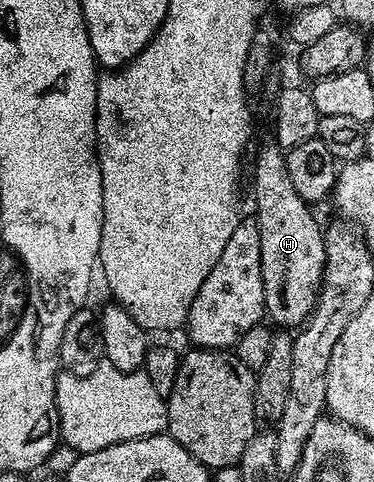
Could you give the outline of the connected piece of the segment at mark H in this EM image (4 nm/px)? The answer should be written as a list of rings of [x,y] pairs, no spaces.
[[[269,143],[258,153],[258,158],[254,161],[254,213],[253,220],[258,223],[260,231],[260,275],[264,279],[264,303],[266,304],[265,316],[269,318],[275,326],[281,327],[286,331],[294,331],[305,325],[310,318],[310,312],[314,310],[314,304],[318,302],[318,292],[322,286],[322,272],[324,271],[324,259],[326,258],[326,239],[324,236],[323,226],[318,226],[318,221],[314,218],[311,206],[304,199],[300,199],[300,195],[296,195],[296,187],[292,187],[292,179],[288,179],[288,167],[286,166],[286,154],[279,149],[277,144]]]

